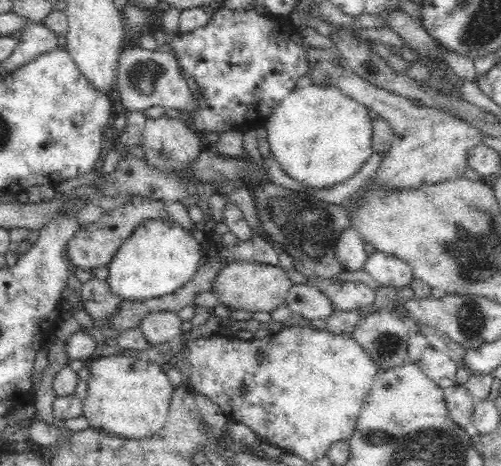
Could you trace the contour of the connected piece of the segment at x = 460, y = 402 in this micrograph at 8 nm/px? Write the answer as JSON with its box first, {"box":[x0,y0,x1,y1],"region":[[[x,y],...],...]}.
{"box":[443,383,478,437],"region":[[[457,383],[443,390],[450,418],[463,428],[470,437],[478,432],[473,425],[473,410],[476,400],[468,393],[465,386]]]}

